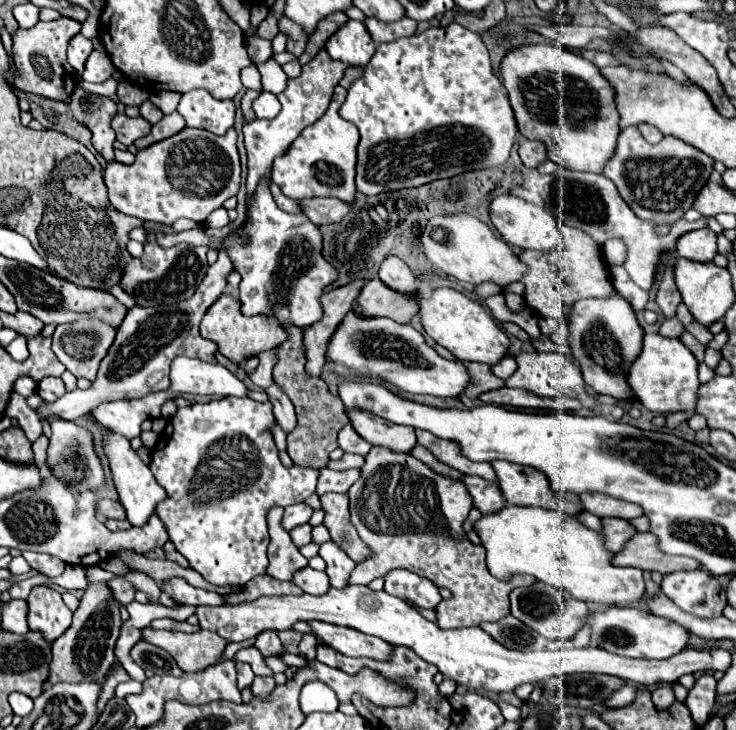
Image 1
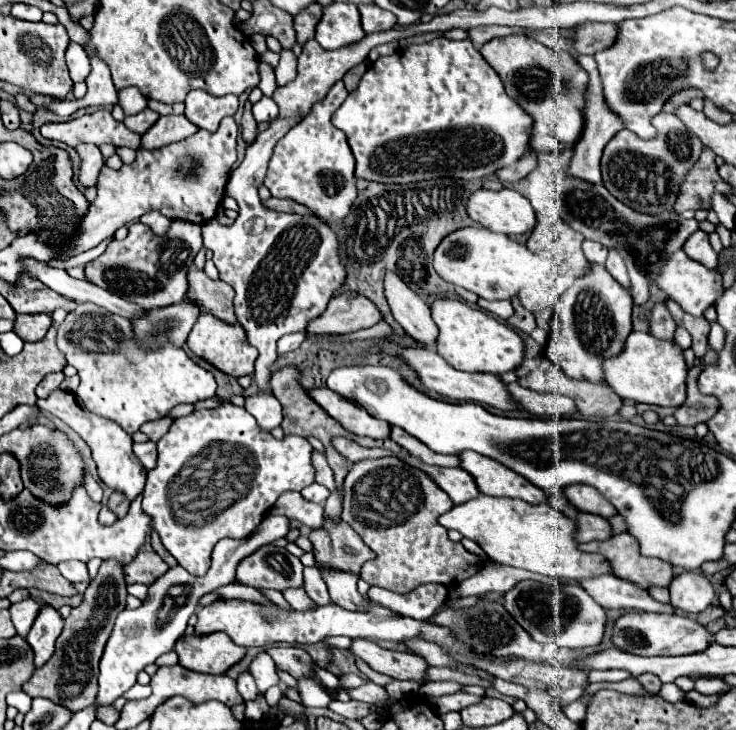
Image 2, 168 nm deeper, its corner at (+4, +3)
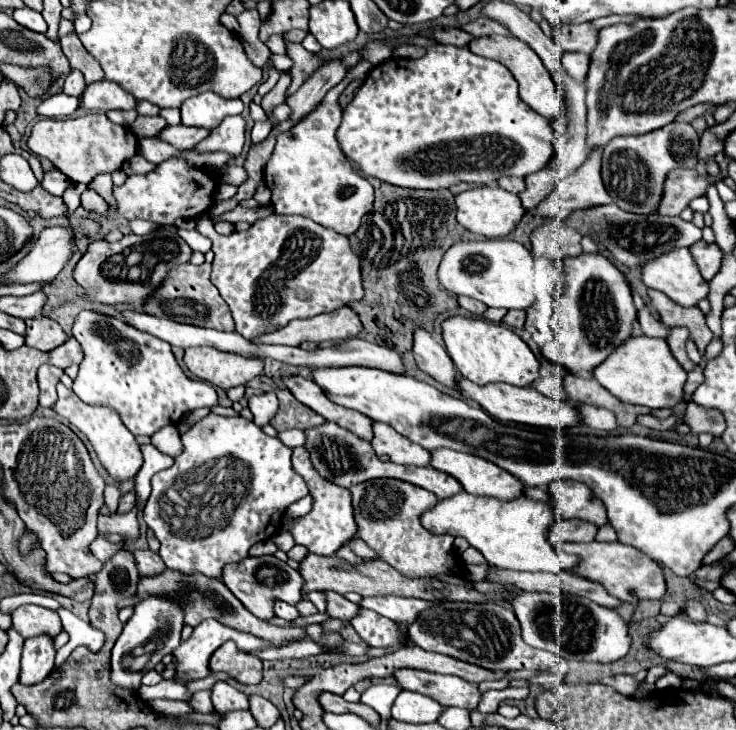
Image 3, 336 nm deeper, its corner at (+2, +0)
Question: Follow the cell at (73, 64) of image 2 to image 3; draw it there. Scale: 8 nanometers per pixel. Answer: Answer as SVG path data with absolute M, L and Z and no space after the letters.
M73 70L67 78L65 78L65 86L63 86L63 92L65 94L71 94L71 96L81 96L81 92L87 88L85 84L85 78L79 70Z

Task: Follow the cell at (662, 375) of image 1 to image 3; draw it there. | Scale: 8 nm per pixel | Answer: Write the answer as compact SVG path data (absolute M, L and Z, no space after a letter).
M631 336L613 354L609 354L605 362L601 362L593 370L593 376L603 388L607 388L621 402L641 404L641 406L647 406L647 408L673 408L673 406L677 406L683 400L683 386L685 386L685 380L687 380L687 372L677 364L677 360L673 358L667 342L663 338L647 338L647 336L639 336L639 338Z

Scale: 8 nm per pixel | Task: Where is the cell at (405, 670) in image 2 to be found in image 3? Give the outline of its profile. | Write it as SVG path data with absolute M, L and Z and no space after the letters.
M401 668L401 670L393 672L393 678L405 690L429 696L443 706L459 706L459 708L475 710L479 704L479 698L481 698L475 684L469 684L467 680L461 680L457 676Z

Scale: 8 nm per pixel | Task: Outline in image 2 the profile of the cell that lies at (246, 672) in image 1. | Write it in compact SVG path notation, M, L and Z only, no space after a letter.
M241 673L239 675L237 689L239 689L239 693L241 693L241 697L245 701L253 701L253 699L257 699L261 695L261 691L257 689L257 685L255 685L255 681L253 681L253 677L249 673Z

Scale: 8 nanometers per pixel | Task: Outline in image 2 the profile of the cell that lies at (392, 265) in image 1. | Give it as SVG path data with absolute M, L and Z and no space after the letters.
M395 273L385 275L385 297L389 301L395 321L405 329L405 333L425 349L433 349L437 343L439 329L431 319L431 309L425 299L411 293L411 289L395 277Z

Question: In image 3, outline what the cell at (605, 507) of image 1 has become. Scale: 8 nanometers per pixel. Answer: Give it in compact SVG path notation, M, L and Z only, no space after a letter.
M559 480L551 484L549 492L553 496L553 508L557 512L557 518L579 518L595 526L603 526L607 522L605 506L601 504L601 500L597 500L597 496L593 496L589 486L581 482Z

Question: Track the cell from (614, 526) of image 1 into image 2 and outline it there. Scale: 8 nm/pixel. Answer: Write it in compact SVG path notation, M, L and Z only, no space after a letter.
M579 513L575 519L575 541L589 543L589 541L605 541L611 535L611 525L605 517L595 517L589 513Z

